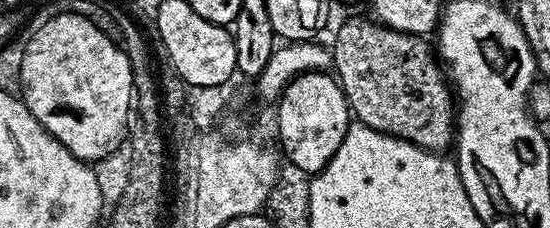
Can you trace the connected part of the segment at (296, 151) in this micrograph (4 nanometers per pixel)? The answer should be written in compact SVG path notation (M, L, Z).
M326 72L300 74L291 77L281 94L282 99L276 102L279 110L280 145L286 149L291 164L303 170L306 176L322 173L332 156L336 156L336 148L340 148L352 125L350 105L346 103L337 77Z

